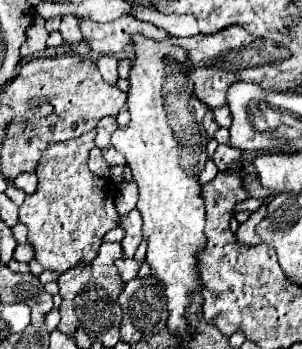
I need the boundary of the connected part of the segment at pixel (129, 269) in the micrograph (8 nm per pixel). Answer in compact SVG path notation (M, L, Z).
M115 261L117 265L117 271L119 271L119 277L123 279L123 283L127 283L127 281L131 281L135 275L137 275L137 271L139 271L139 263L137 261Z

